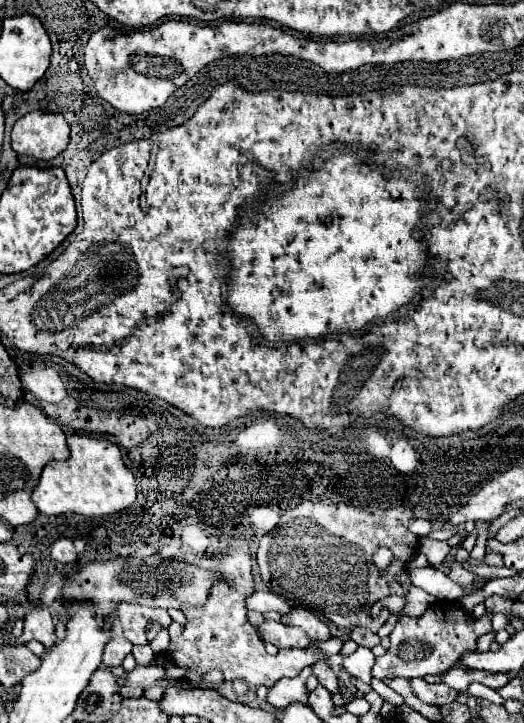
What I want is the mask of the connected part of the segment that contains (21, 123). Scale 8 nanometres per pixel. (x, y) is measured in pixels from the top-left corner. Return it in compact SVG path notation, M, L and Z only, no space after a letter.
M29 112L21 116L11 130L11 144L17 154L51 160L59 156L69 142L69 124L63 114Z

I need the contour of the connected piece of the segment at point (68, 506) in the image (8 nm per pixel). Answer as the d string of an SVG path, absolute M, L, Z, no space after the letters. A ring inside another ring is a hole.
M73 434L67 438L67 444L69 444L71 456L63 462L49 462L43 468L37 488L33 490L33 502L41 514L75 512L75 514L89 516L89 518L91 516L107 516L107 514L115 514L135 502L135 496L137 496L135 478L133 478L133 472L129 470L129 466L125 466L119 446L115 442L105 440L105 438L91 438L85 434Z

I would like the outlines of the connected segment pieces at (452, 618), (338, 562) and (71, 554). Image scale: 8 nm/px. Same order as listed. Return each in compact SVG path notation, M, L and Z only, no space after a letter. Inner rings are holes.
M439 602L439 608L429 608L419 618L403 616L393 632L389 634L391 646L389 650L375 660L375 678L389 680L389 678L423 678L427 674L443 674L453 668L459 656L467 650L475 650L477 638L491 632L491 614L487 612L483 618L471 618L463 610L455 608L451 602Z
M307 500L285 510L279 526L261 538L257 548L261 578L271 592L283 596L293 608L311 608L311 612L317 616L323 614L341 628L361 626L378 632L389 611L381 611L374 618L367 616L365 608L385 596L405 594L397 576L405 570L409 558L419 552L419 538L409 532L411 518L413 512L405 506L369 512L363 506L343 502ZM380 546L387 547L394 555L391 566L385 570L373 564L373 554Z
M59 538L53 546L51 546L51 558L57 562L75 562L77 552L73 548L73 542L69 538Z

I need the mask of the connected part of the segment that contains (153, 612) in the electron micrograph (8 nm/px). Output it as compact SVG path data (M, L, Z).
M121 602L117 606L117 618L121 622L123 636L133 644L147 644L145 628L147 628L149 620L159 622L161 626L171 624L171 616L167 614L167 610L147 608L147 606L139 606L133 602Z

